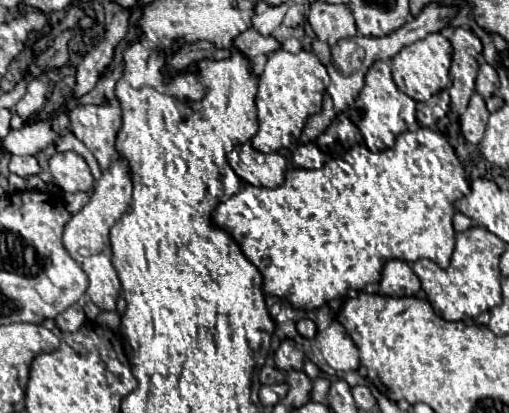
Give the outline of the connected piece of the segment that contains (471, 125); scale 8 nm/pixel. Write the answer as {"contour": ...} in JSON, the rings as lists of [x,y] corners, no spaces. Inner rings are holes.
{"contour":[[[474,93],[470,103],[468,103],[468,107],[466,107],[466,111],[464,111],[464,115],[462,115],[462,121],[460,121],[462,133],[464,133],[468,143],[472,143],[472,145],[480,143],[480,139],[484,137],[488,115],[490,113],[486,109],[484,99],[478,93]]]}

